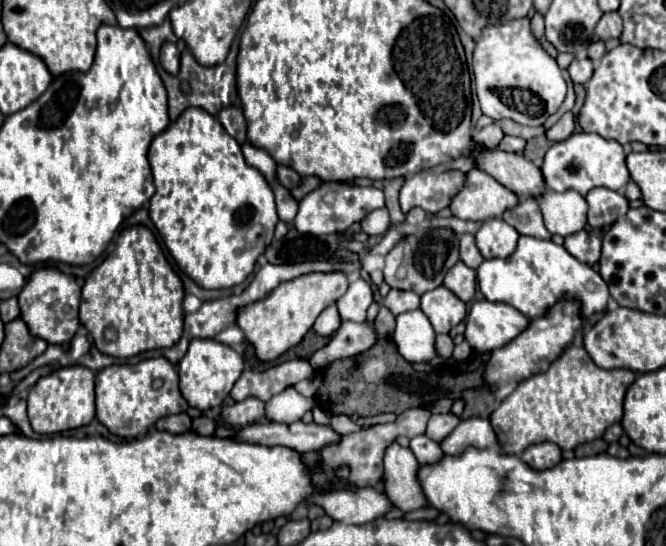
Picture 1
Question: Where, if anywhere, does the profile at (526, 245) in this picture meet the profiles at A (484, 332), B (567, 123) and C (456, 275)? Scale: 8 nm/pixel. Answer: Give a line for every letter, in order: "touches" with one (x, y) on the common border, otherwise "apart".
A: touches (510, 306)
B: apart
C: touches (476, 278)

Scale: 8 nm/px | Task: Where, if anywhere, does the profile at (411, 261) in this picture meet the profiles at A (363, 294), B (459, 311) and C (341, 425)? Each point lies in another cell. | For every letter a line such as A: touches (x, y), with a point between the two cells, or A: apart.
A: apart
B: touches (431, 290)
C: apart

